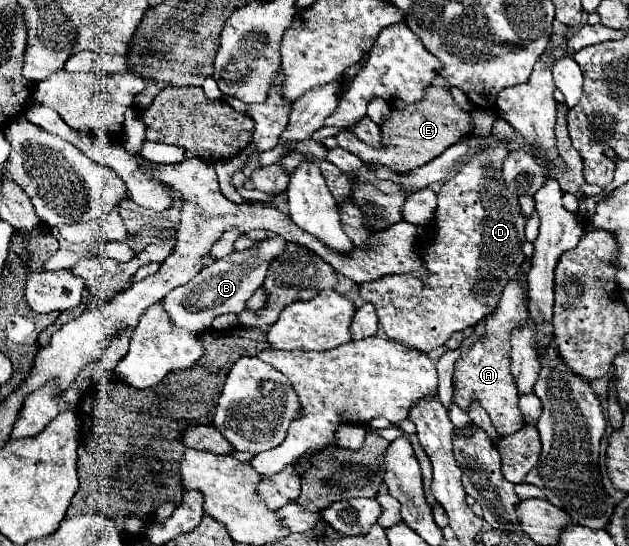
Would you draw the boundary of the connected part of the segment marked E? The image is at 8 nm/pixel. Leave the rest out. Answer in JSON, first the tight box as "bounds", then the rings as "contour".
{"bounds":[336,86,472,172],"contour":[[[430,86],[426,90],[426,96],[418,104],[402,104],[402,100],[392,100],[390,116],[380,126],[382,148],[370,148],[366,142],[352,136],[352,132],[348,130],[340,132],[336,138],[338,138],[338,146],[342,146],[348,152],[354,152],[366,164],[384,164],[394,172],[410,172],[412,168],[420,168],[420,164],[434,160],[450,144],[466,136],[472,128],[470,122],[472,122],[470,114],[460,110],[452,102],[452,96],[446,88]]]}

